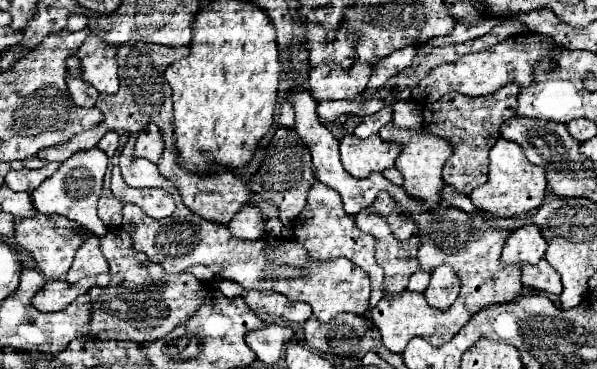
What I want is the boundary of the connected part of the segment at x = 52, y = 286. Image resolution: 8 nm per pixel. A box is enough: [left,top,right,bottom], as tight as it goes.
[32,274,120,312]

